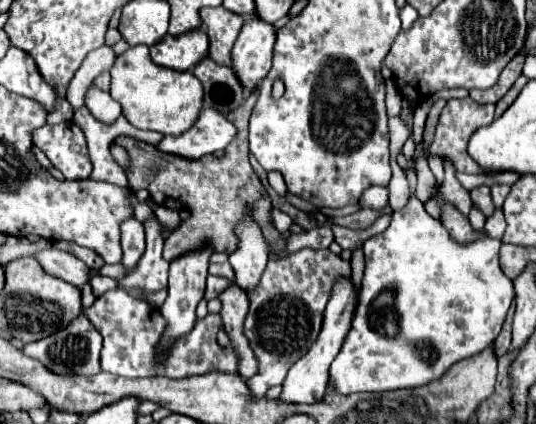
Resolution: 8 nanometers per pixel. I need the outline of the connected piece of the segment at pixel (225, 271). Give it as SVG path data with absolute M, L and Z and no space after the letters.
M228 261L223 264L210 264L208 272L219 272L219 276L226 277L230 280L231 285L235 285L234 272Z

